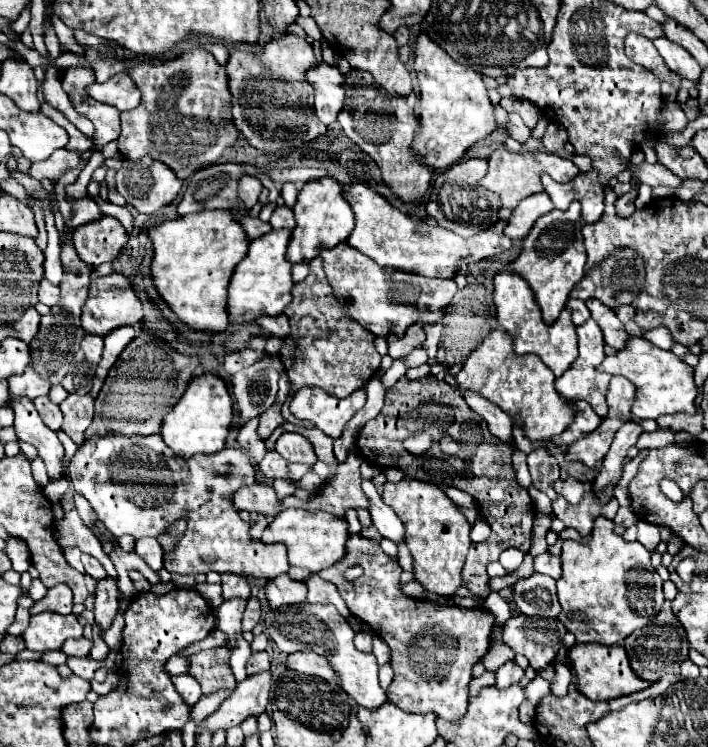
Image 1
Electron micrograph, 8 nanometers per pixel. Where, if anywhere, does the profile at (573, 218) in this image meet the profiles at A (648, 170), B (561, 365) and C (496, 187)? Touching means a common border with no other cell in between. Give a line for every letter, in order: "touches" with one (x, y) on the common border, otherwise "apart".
A: apart
B: touches (535, 297)
C: apart

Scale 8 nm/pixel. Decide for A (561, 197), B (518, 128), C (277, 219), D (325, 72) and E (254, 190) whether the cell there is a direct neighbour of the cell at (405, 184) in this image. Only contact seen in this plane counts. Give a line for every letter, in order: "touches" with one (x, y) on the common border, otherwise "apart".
A: apart
B: apart
C: apart
D: touches (343, 101)
E: apart

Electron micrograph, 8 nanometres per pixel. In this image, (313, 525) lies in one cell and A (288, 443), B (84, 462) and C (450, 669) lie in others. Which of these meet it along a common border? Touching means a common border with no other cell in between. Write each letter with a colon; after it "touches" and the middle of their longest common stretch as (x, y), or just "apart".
A: apart
B: touches (278, 544)
C: touches (338, 558)

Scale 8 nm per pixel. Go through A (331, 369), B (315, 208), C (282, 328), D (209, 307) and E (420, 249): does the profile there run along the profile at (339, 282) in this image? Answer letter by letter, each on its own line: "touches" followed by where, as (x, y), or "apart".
A: touches (329, 283)
B: touches (332, 247)
C: apart
D: apart
E: touches (370, 257)

